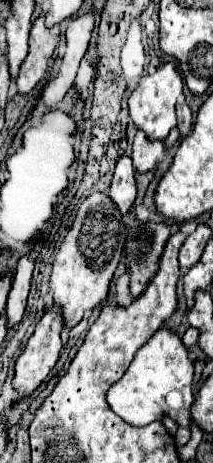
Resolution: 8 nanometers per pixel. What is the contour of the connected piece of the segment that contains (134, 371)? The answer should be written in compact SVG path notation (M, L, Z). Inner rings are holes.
M160 328L152 338L136 352L126 374L108 390L110 408L132 426L146 426L154 420L162 420L166 414L180 426L190 428L190 404L192 404L192 378L194 364L188 358L188 350L168 328Z

